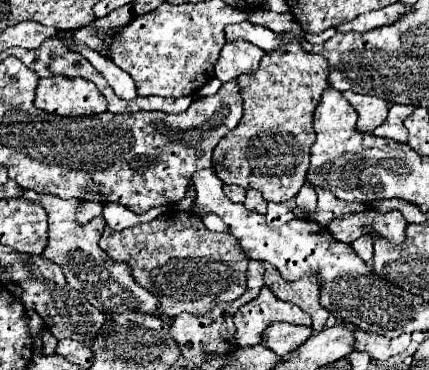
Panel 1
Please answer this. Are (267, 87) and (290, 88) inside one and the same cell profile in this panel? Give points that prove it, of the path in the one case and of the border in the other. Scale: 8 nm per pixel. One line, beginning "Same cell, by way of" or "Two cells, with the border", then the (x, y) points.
Same cell, by way of (278, 89)

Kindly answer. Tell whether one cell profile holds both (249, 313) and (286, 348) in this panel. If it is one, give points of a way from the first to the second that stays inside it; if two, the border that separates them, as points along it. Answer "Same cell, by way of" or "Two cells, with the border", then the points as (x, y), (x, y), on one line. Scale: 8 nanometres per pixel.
Two cells, with the border (260, 344), (262, 332), (271, 323), (287, 322), (292, 323), (293, 325), (307, 327), (312, 326)

